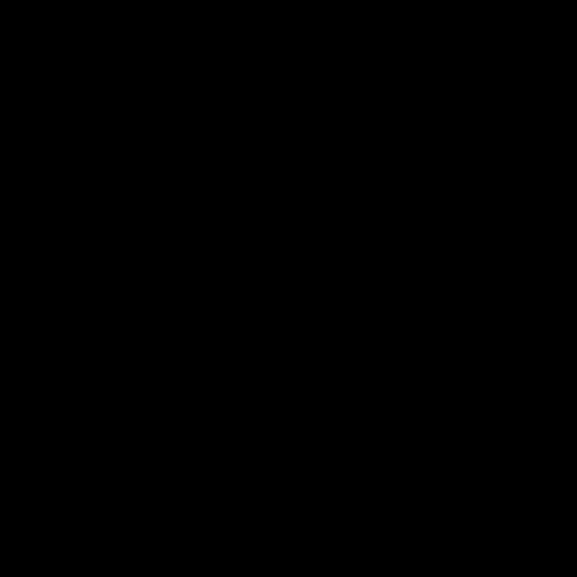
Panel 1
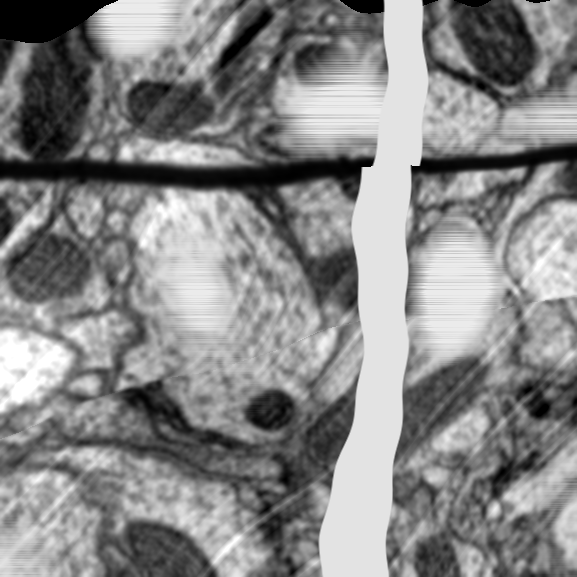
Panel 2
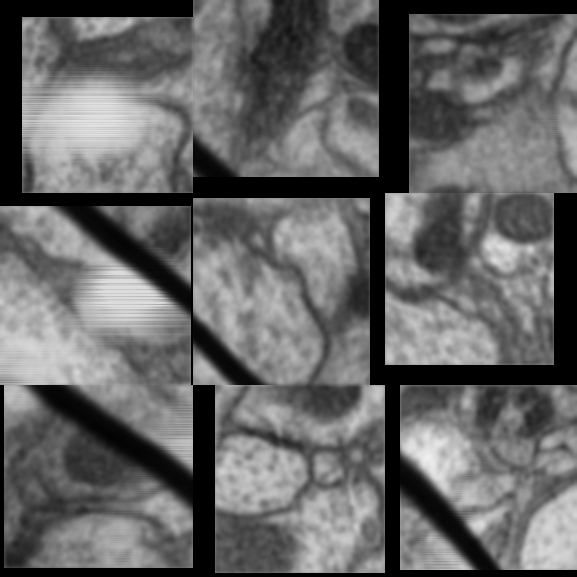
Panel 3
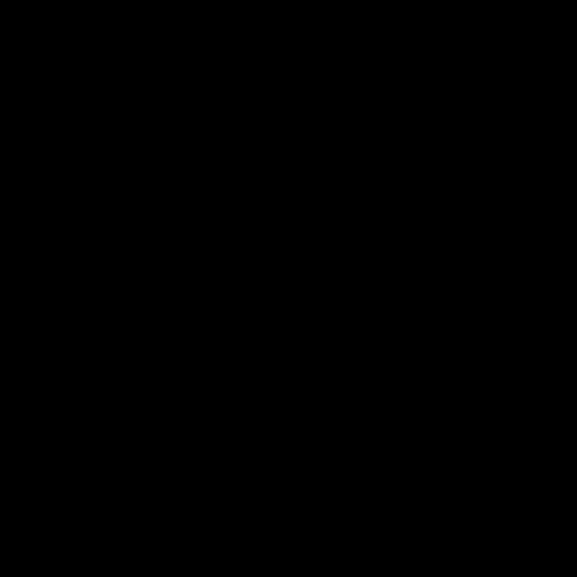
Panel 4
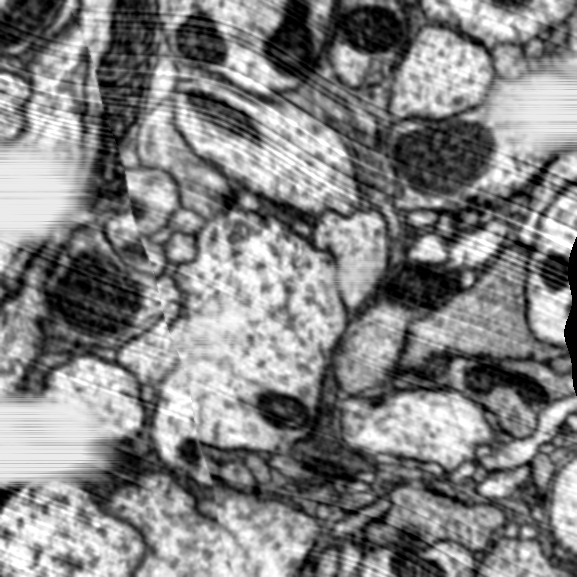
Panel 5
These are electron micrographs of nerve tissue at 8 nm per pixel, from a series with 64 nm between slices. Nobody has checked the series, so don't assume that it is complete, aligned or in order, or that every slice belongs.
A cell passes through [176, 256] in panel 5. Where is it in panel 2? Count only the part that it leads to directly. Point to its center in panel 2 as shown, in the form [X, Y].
[116, 256]

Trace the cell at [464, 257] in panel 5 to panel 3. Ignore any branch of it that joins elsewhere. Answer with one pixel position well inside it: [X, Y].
[485, 77]

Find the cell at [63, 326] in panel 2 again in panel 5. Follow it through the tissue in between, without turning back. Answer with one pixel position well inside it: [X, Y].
[155, 354]

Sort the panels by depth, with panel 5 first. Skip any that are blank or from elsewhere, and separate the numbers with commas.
5, 3, 2

